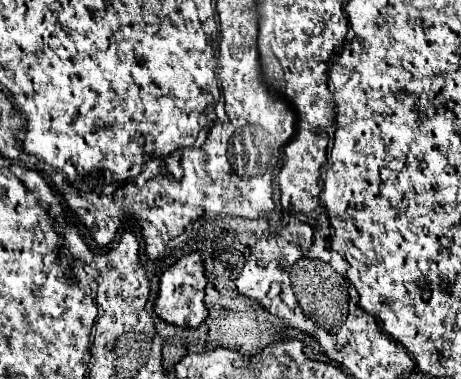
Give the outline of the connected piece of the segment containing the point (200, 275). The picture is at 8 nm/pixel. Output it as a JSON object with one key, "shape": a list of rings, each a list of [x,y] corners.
{"shape":[[[198,252],[182,256],[174,266],[170,266],[160,280],[160,294],[156,300],[156,312],[162,320],[172,322],[182,328],[196,328],[208,316],[208,308],[204,304],[204,288],[208,284],[204,260]]]}

